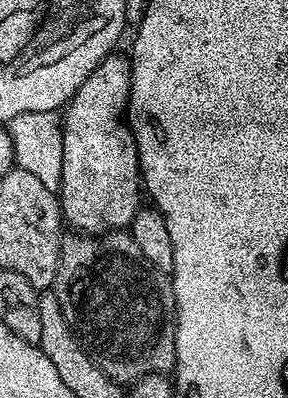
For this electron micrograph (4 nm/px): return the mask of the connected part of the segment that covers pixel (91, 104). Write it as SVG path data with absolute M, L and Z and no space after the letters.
M121 51L111 52L83 79L79 91L63 109L61 216L82 235L124 230L143 205L141 164L127 120L132 78L130 58Z

